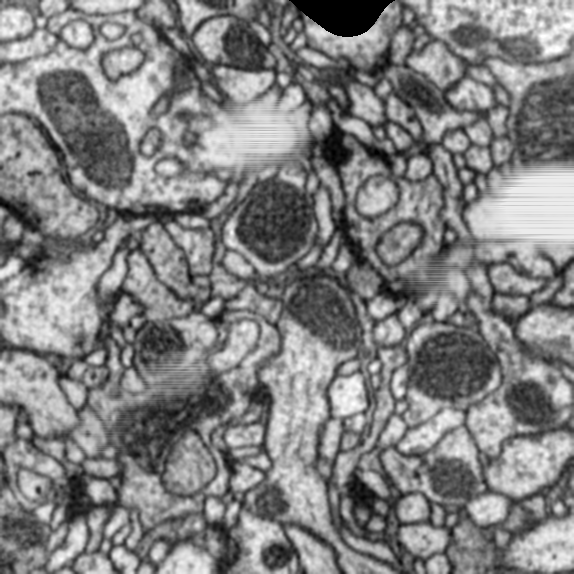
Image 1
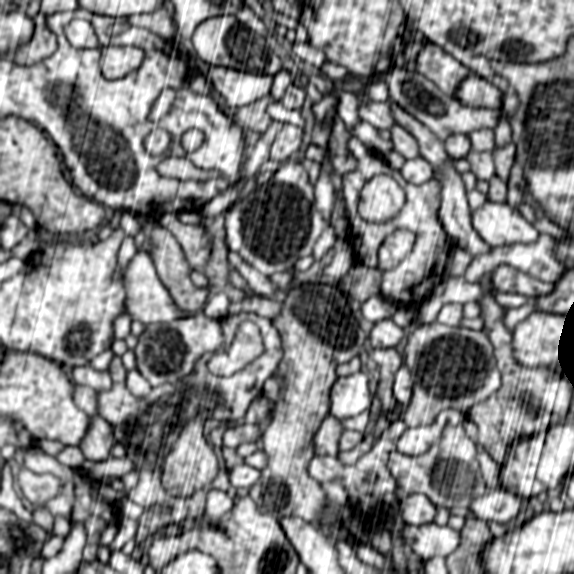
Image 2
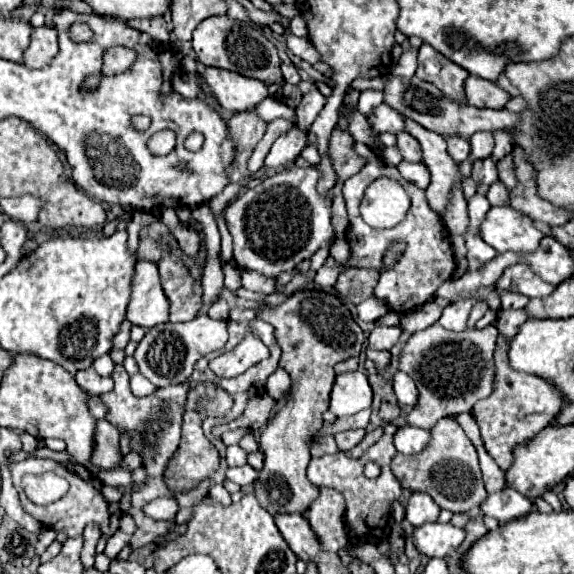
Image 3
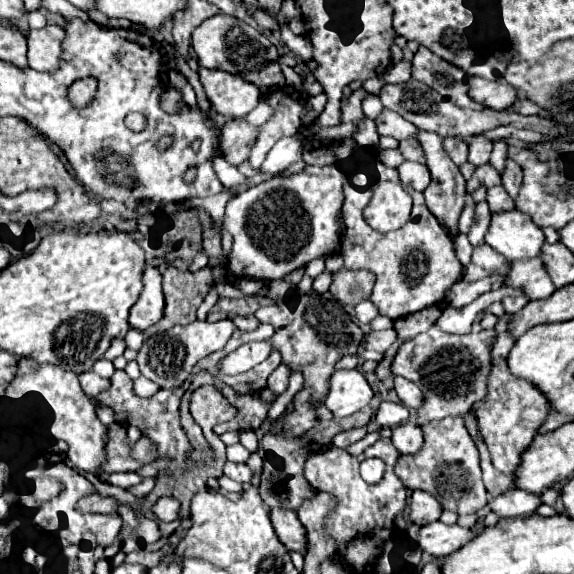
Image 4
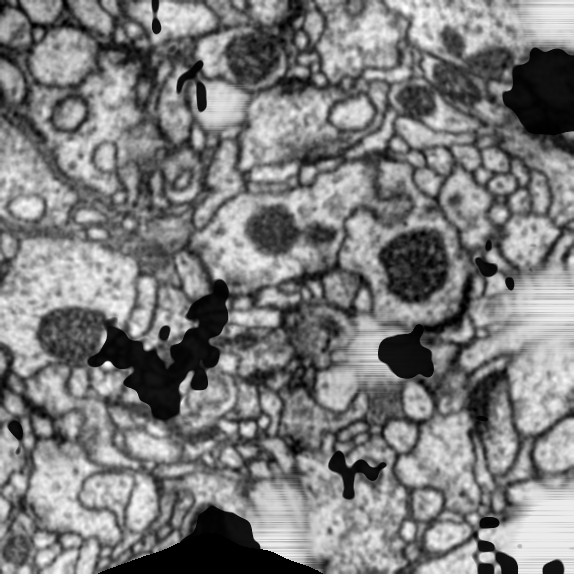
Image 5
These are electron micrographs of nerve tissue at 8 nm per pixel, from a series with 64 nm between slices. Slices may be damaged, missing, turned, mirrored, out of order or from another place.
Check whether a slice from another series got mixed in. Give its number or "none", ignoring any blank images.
none

